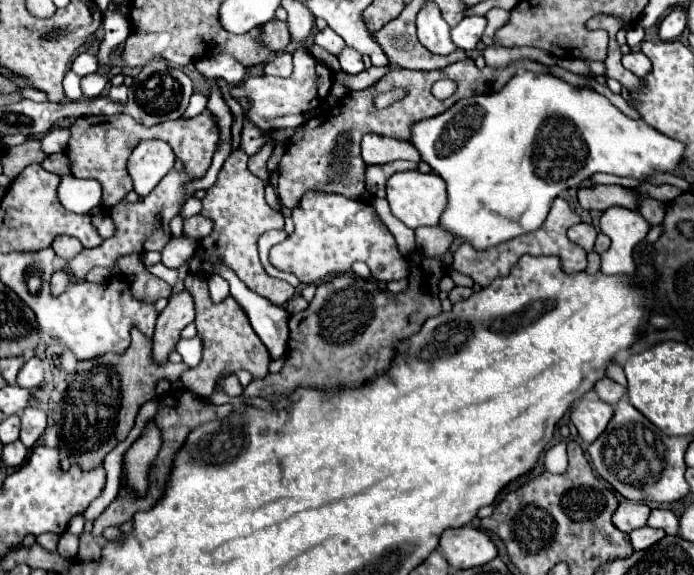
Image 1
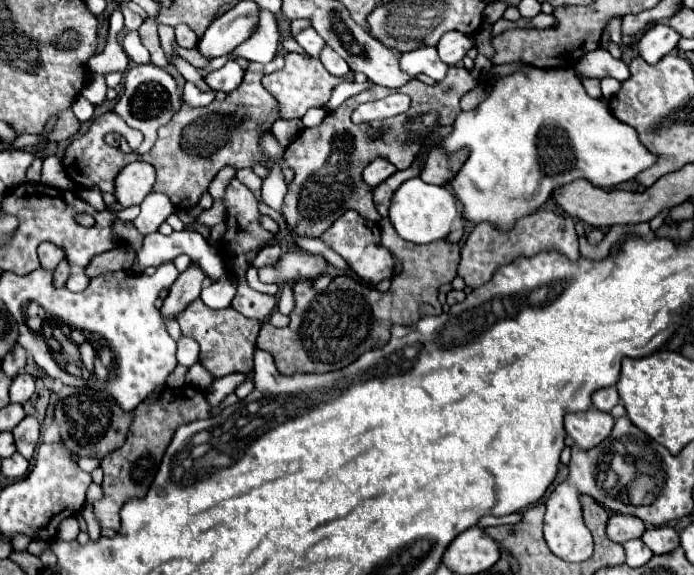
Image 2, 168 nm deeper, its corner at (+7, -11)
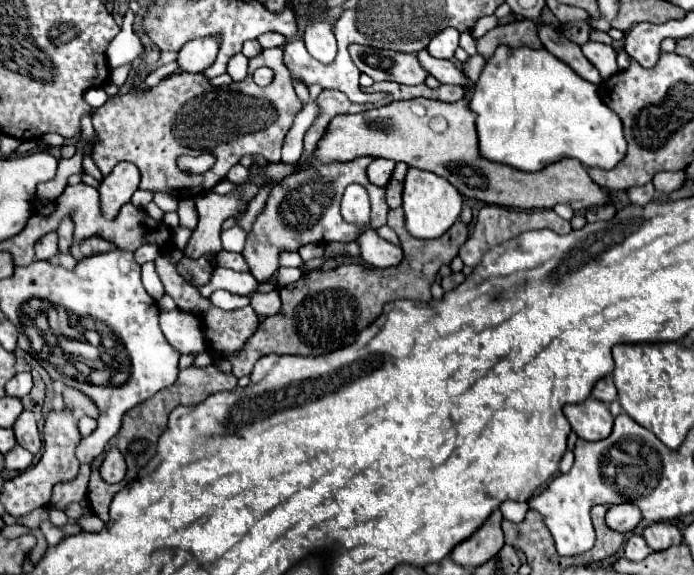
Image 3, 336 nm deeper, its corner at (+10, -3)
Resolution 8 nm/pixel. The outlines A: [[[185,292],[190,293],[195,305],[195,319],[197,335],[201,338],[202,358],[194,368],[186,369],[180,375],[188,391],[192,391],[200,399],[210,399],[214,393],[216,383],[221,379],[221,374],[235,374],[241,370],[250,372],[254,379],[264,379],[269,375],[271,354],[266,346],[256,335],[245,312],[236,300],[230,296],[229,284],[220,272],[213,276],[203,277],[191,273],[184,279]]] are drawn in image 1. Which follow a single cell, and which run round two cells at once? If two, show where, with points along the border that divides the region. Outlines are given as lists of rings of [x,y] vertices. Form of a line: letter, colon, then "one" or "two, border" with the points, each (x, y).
A: two, border (205, 277), (208, 295), (213, 302), (219, 302), (229, 296)

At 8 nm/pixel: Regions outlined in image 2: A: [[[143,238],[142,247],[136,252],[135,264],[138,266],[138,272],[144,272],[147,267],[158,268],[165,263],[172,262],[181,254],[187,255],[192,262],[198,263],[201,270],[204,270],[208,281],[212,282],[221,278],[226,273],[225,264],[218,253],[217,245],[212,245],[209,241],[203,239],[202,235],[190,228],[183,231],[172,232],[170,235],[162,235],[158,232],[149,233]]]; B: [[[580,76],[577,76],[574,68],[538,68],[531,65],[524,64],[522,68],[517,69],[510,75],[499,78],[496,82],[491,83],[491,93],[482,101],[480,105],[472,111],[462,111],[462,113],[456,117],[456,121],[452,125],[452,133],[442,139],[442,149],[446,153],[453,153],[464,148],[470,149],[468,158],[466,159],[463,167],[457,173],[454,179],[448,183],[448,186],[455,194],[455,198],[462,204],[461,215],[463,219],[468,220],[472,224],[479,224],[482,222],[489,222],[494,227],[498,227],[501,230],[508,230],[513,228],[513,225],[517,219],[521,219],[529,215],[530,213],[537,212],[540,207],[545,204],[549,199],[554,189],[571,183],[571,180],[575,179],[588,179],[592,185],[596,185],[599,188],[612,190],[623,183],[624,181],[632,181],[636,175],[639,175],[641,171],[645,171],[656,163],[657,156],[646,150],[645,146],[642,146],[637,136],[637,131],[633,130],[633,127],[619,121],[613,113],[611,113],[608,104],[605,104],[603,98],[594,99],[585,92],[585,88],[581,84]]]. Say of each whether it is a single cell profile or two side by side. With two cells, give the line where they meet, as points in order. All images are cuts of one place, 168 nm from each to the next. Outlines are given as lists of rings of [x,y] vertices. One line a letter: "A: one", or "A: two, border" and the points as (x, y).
A: one
B: one

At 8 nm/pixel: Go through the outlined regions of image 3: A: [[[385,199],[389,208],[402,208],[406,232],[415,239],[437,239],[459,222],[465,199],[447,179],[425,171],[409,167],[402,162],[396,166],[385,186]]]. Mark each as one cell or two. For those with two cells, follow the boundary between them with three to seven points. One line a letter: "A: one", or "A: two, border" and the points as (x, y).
A: two, border (409, 167), (403, 179), (401, 207)

